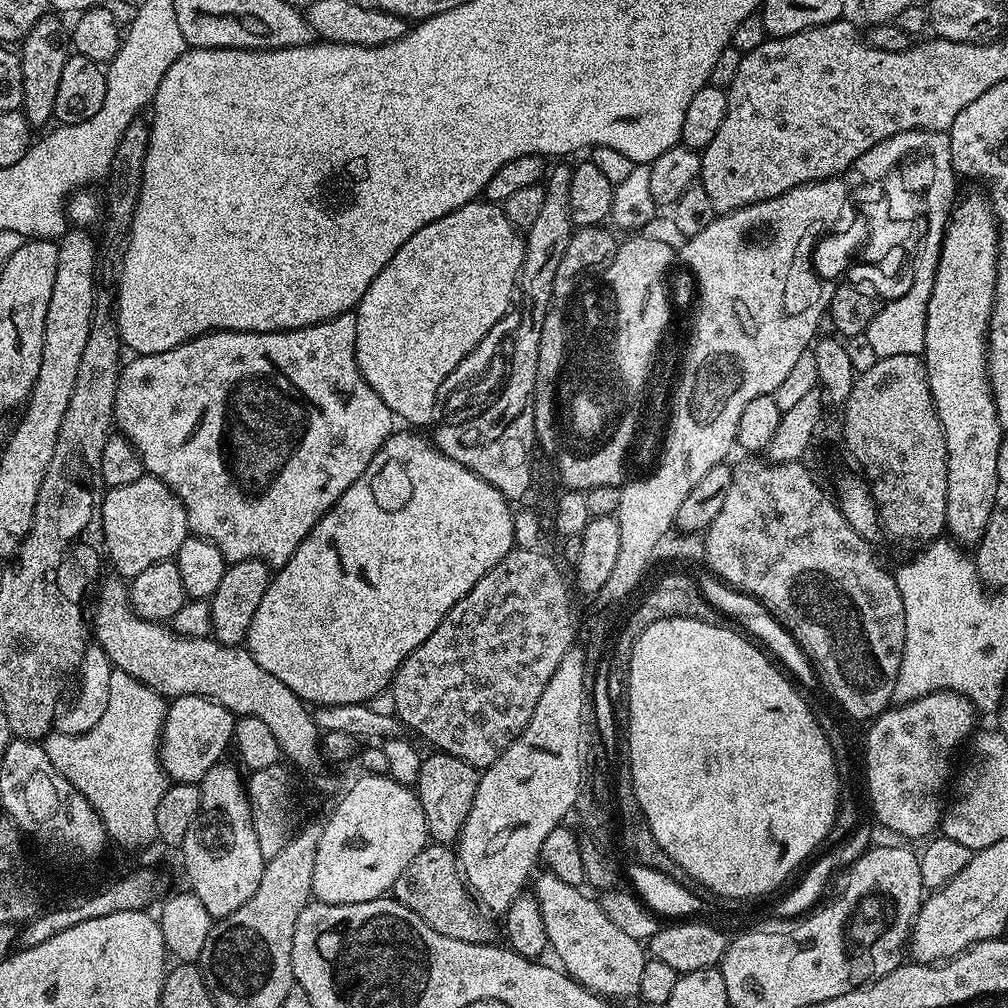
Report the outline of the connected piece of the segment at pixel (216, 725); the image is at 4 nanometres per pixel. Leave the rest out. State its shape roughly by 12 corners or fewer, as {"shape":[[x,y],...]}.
{"shape":[[201,696],[167,705],[160,764],[199,784],[234,740],[237,717]]}

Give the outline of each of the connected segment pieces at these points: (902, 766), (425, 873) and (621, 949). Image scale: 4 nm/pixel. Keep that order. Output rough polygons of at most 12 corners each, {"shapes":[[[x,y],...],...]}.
{"shapes":[[[931,692],[871,721],[872,812],[908,840],[942,824],[952,755],[977,727]],[[429,843],[391,895],[446,938],[488,928],[457,853]],[[535,877],[547,947],[597,996],[635,997],[645,945],[599,899]]]}

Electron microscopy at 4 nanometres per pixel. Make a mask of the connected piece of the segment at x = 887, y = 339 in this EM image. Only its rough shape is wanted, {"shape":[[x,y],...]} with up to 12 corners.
{"shape":[[934,222],[897,300],[877,307],[866,333],[873,357],[920,356],[944,245]]}

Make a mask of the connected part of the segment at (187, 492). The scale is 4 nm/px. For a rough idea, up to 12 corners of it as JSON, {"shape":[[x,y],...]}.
{"shape":[[356,317],[120,369],[114,424],[279,570],[394,431]]}

